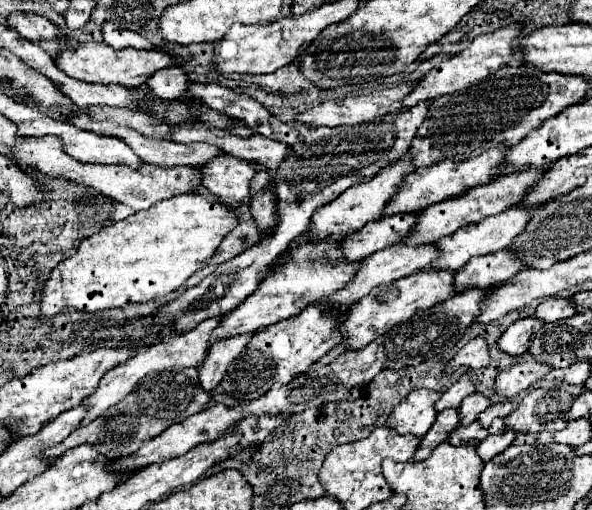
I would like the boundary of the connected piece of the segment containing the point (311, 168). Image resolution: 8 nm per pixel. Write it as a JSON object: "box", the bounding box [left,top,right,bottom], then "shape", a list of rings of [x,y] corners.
{"box":[94,83,430,347],"shape":[[[190,83],[190,99],[198,99],[210,109],[216,109],[218,113],[224,113],[228,117],[242,119],[256,133],[266,135],[268,139],[278,139],[280,143],[286,143],[288,147],[294,149],[294,153],[288,155],[282,161],[282,167],[278,167],[278,171],[274,173],[276,195],[278,195],[278,205],[276,205],[278,223],[270,233],[262,235],[260,243],[248,247],[246,251],[242,251],[242,255],[236,255],[234,259],[218,265],[214,273],[210,273],[200,281],[200,285],[190,287],[178,299],[162,305],[152,319],[138,319],[126,327],[94,331],[94,339],[106,339],[108,347],[120,347],[122,341],[132,341],[132,339],[138,341],[146,333],[146,327],[150,325],[164,325],[162,335],[178,335],[196,327],[200,321],[208,317],[230,313],[248,295],[252,295],[258,289],[258,283],[262,283],[262,279],[272,271],[272,265],[276,263],[276,259],[280,259],[286,253],[290,243],[298,239],[304,231],[308,231],[316,207],[330,203],[348,187],[368,181],[382,167],[394,163],[410,149],[410,143],[418,127],[422,125],[426,111],[430,109],[430,101],[426,101],[402,111],[400,115],[386,115],[376,121],[332,127],[332,129],[330,127],[314,129],[314,127],[302,127],[302,123],[284,125],[278,119],[274,119],[252,97],[238,95],[232,89],[226,89],[216,83]]]}

